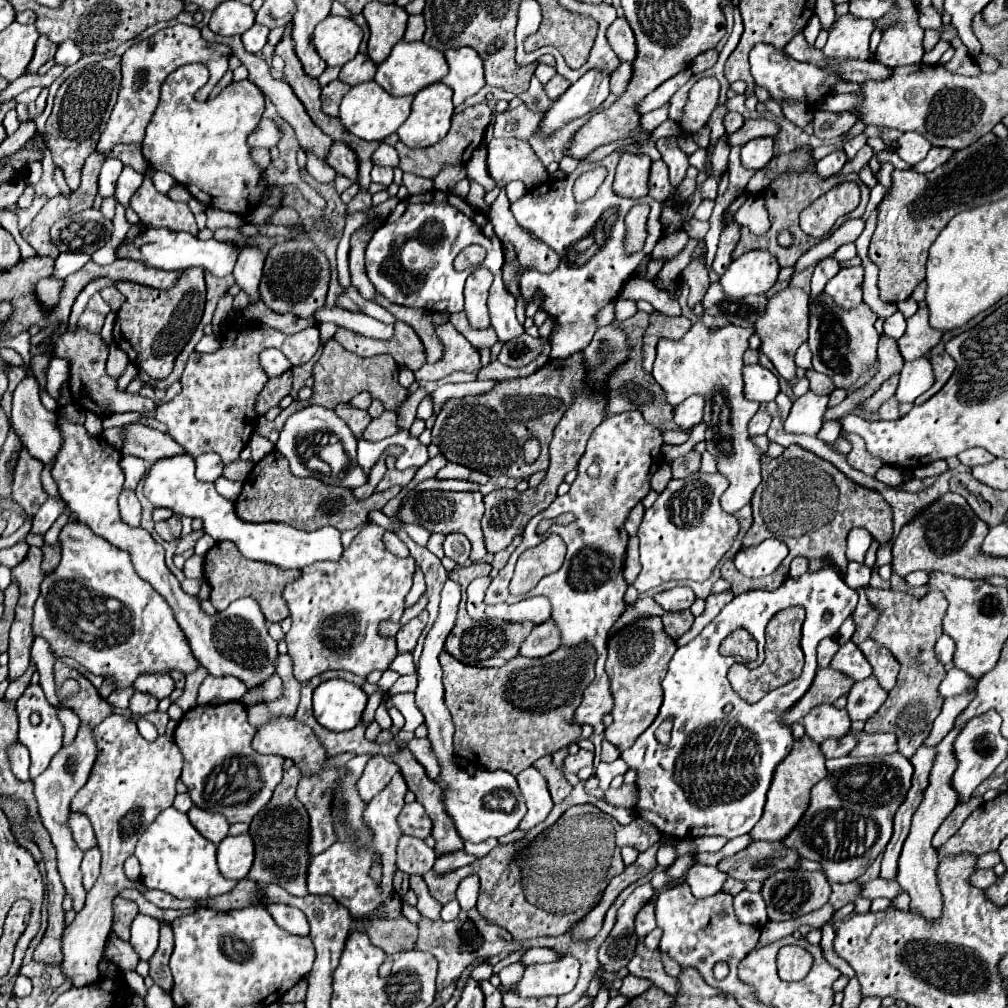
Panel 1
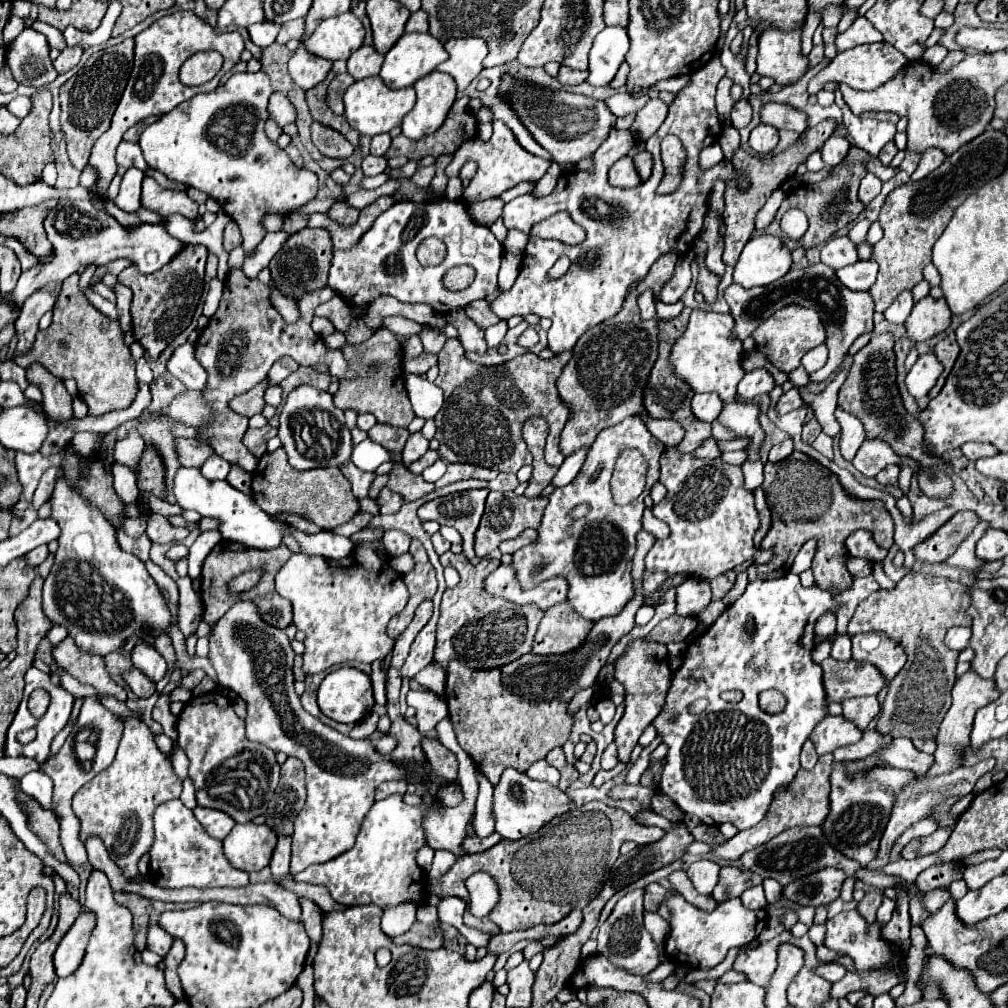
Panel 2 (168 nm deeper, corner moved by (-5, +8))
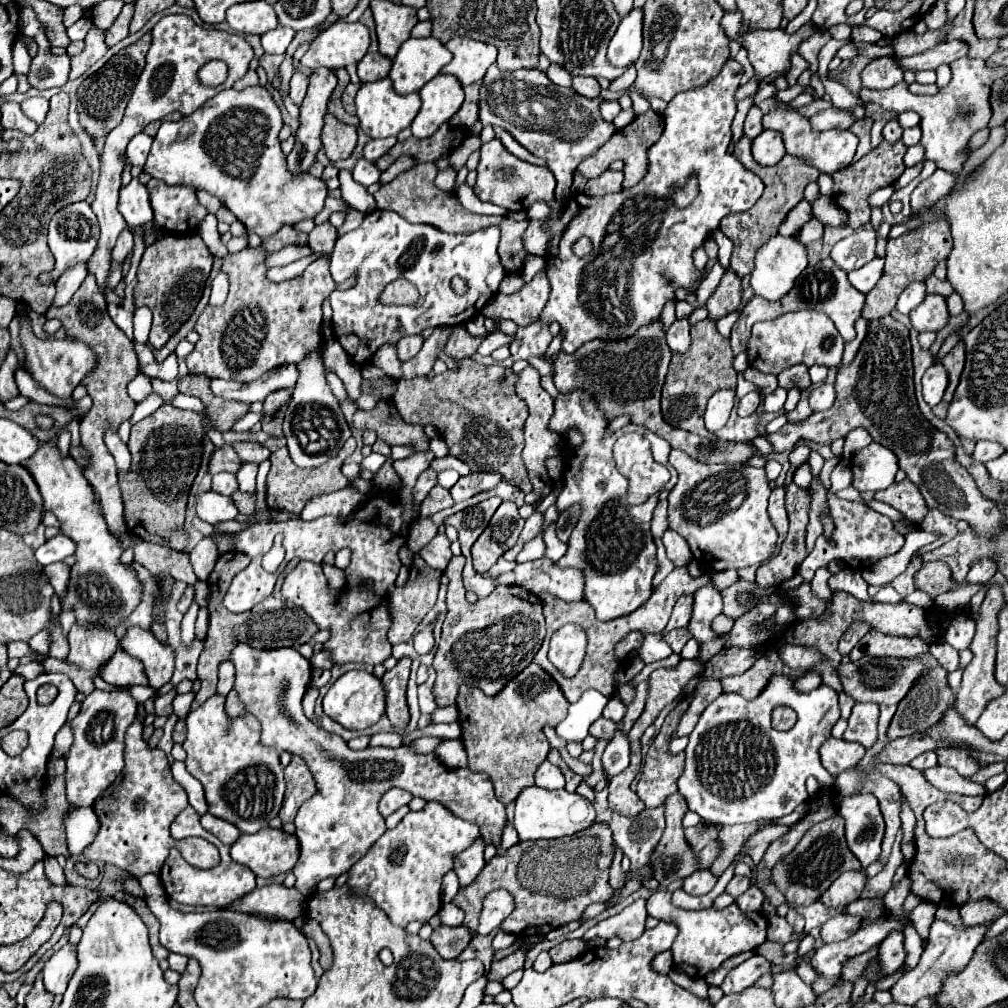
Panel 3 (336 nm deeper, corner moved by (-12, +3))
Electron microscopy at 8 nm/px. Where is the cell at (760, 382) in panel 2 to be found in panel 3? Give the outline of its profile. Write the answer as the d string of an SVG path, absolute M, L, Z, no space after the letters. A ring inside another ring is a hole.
M750 391L748 395L744 395L740 399L740 405L738 405L738 415L740 417L746 417L746 415L752 415L760 405L760 393L758 391Z

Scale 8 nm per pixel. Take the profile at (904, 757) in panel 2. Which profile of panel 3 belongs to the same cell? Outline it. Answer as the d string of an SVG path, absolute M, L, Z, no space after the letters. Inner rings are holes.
M936 765L936 767L926 769L922 773L924 773L926 781L930 781L936 789L946 791L946 793L958 793L958 795L984 795L986 793L984 785L978 785L974 781L960 777L958 771L952 767Z

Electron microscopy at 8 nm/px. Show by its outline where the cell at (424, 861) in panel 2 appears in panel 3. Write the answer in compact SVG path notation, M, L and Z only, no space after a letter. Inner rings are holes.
M448 871L442 879L442 901L452 901L452 897L456 895L456 891L460 889L460 883L458 883L458 877L454 871Z

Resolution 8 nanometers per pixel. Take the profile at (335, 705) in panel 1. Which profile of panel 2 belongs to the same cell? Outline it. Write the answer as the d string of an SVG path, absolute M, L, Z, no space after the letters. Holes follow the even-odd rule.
M337 668L325 676L317 690L317 702L325 716L335 722L357 724L375 704L371 680L357 668Z

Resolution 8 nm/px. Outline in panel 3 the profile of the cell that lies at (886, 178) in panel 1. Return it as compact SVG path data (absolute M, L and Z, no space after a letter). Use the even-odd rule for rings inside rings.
M890 121L890 123L886 123L886 127L884 127L884 139L888 141L888 143L892 143L892 141L900 141L902 139L902 127L898 125L898 121Z

